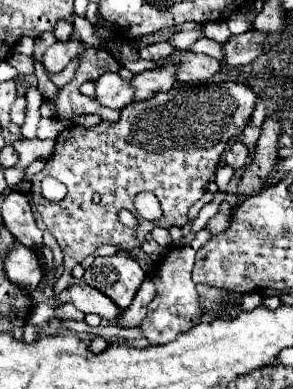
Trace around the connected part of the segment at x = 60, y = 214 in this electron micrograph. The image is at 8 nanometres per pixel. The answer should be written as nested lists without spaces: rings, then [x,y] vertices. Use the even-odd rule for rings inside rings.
[[[220,82],[220,84],[186,84],[186,86],[174,86],[170,92],[160,92],[160,96],[154,96],[148,102],[132,102],[120,110],[120,120],[116,124],[100,122],[98,128],[84,128],[84,126],[68,126],[58,138],[56,148],[52,156],[48,158],[42,172],[34,174],[32,178],[32,202],[34,208],[40,212],[46,228],[56,238],[56,242],[62,248],[64,254],[64,272],[52,286],[54,294],[54,306],[60,306],[60,292],[66,290],[72,282],[72,268],[80,262],[84,262],[88,256],[92,256],[100,246],[112,244],[122,250],[138,248],[144,240],[144,236],[160,226],[160,228],[172,228],[172,226],[186,226],[188,224],[188,208],[198,202],[208,182],[214,178],[216,164],[220,162],[220,156],[226,148],[226,144],[232,138],[238,138],[244,132],[244,126],[254,110],[256,104],[256,92],[250,84],[238,84],[238,82]],[[44,176],[54,176],[60,182],[66,184],[68,194],[60,202],[50,202],[40,192],[40,180]],[[138,192],[152,192],[158,196],[162,204],[162,218],[156,222],[148,222],[138,216],[140,226],[136,230],[120,226],[118,222],[118,210],[126,208],[136,214],[134,208],[134,196]],[[100,194],[100,204],[92,202],[92,196]]]

